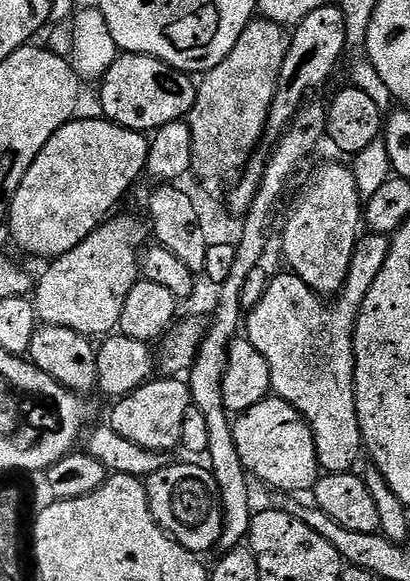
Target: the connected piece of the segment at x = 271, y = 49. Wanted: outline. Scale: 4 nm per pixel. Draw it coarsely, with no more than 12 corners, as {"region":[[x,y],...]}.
{"region":[[254,18],[197,83],[198,179],[241,175],[266,138],[290,32]]}

